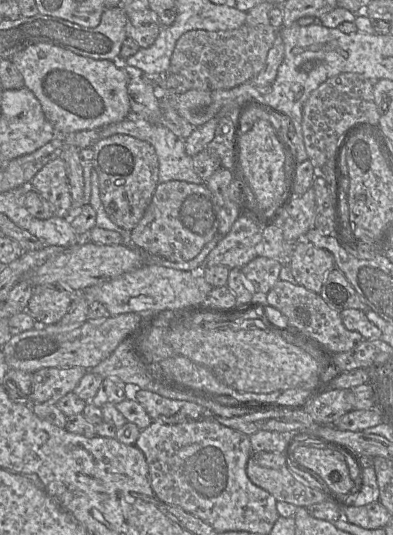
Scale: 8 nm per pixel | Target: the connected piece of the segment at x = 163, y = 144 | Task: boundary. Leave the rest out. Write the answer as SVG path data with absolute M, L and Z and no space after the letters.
M128 117L125 120L110 124L100 129L100 138L107 138L114 134L125 134L150 143L159 161L159 183L172 180L185 181L189 183L205 183L193 169L193 157L189 156L185 150L185 140L175 135L165 125L153 124L142 118Z

